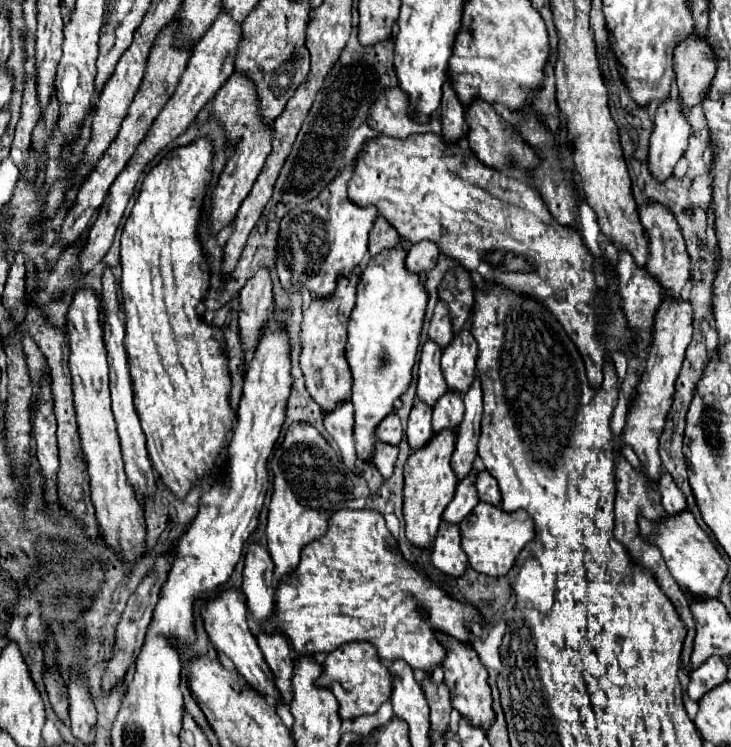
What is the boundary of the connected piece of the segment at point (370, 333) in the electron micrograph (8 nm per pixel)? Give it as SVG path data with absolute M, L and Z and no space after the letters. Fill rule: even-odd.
M418 242L408 254L402 244L396 250L384 250L368 260L358 284L356 306L348 324L346 358L354 376L354 442L358 460L370 462L376 444L376 426L394 412L394 402L408 390L412 366L418 352L418 336L422 332L428 296L420 278L436 266L438 246L434 242ZM406 256L406 268L404 268ZM414 272L414 274L410 274Z

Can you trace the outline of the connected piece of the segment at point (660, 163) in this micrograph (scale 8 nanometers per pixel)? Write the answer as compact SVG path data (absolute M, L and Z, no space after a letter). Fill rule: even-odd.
M672 92L656 108L654 132L650 136L648 164L650 164L650 172L660 182L672 174L678 158L684 154L688 146L690 134L692 134L692 126L684 114L684 108L680 106L680 94Z

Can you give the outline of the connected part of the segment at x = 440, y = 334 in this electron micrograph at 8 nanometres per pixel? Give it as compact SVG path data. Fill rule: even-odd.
M438 300L436 308L434 308L434 316L430 320L428 338L432 338L442 348L446 348L450 344L452 336L454 336L454 332L452 332L452 318L448 314L448 306L444 306L444 302Z

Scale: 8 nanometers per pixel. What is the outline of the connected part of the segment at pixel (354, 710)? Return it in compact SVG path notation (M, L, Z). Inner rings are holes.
M350 642L328 654L324 660L324 672L320 676L320 686L332 690L340 704L340 718L354 720L364 714L374 714L384 702L392 698L392 676L388 668L380 662L376 648L368 642Z

